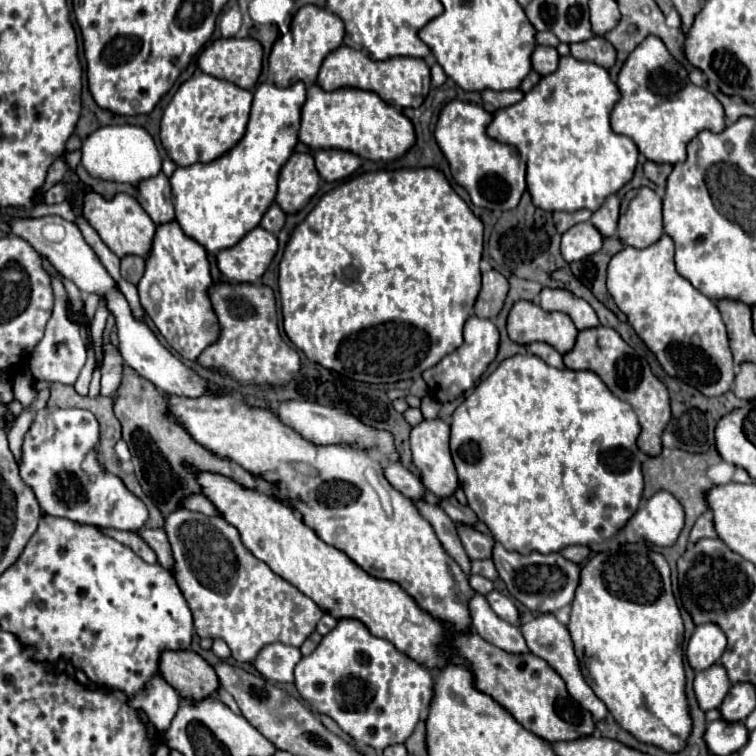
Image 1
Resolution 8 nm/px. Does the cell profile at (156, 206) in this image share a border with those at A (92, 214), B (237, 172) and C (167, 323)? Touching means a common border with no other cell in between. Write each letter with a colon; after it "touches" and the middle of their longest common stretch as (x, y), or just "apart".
A: touches (144, 210)
B: touches (171, 197)
C: touches (165, 222)

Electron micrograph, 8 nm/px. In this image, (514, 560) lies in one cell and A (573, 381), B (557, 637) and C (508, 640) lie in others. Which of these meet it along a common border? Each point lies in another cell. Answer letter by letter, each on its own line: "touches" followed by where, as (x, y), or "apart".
A: touches (521, 552)
B: touches (544, 613)
C: apart

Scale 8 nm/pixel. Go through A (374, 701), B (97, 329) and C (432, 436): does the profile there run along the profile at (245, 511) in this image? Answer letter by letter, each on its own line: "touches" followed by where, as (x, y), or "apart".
A: touches (387, 640)
B: apart
C: apart

